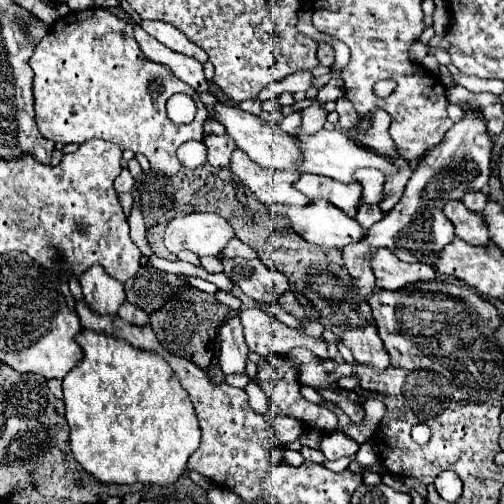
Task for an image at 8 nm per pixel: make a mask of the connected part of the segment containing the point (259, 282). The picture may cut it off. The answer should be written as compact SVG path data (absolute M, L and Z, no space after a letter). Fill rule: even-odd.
M227 259L223 261L225 275L251 299L267 305L277 305L279 297L291 289L285 275L275 273L259 259Z

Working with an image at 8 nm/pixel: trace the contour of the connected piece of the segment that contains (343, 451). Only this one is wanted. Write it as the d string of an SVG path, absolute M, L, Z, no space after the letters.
M341 431L335 433L325 433L319 441L319 451L327 457L327 459L339 459L339 457L355 457L355 453L359 451L359 445L345 437Z

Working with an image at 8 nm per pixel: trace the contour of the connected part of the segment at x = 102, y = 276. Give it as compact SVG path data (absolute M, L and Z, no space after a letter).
M91 265L79 277L87 305L101 315L117 315L117 309L125 301L123 283L115 281L101 265Z

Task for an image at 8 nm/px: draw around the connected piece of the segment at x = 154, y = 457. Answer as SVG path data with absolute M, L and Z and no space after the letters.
M83 329L75 335L83 349L83 359L63 379L63 401L71 427L71 449L85 471L103 483L143 483L169 485L185 471L185 463L201 441L201 429L189 395L165 359L153 351L137 349L125 339Z

